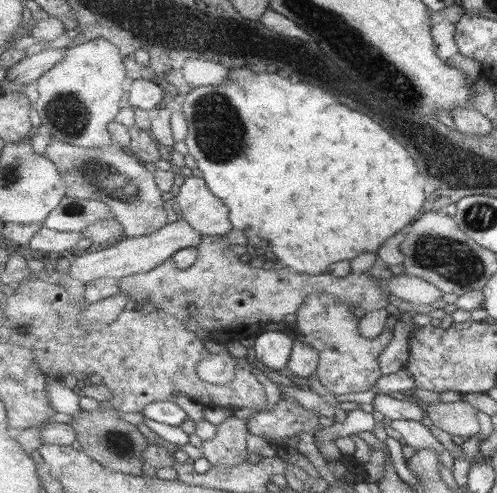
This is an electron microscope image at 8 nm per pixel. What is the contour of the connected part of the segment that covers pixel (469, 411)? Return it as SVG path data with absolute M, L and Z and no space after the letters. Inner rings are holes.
M462 398L454 402L432 404L427 410L428 421L449 433L455 440L467 440L481 430L477 409Z

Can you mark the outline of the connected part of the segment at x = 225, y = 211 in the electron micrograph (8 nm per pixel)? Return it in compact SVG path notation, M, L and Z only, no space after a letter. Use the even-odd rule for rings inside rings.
M186 177L175 201L176 209L181 210L181 218L202 235L225 236L233 230L230 208L211 192L204 177Z

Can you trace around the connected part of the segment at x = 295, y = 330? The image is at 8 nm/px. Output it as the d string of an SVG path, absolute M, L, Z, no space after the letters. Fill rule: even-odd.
M325 290L306 298L303 306L296 312L296 323L290 326L289 335L294 344L297 341L305 343L315 348L320 355L316 372L318 380L334 394L367 392L384 375L380 356L395 338L395 329L387 326L377 339L367 339L362 335L360 324L362 319L353 314L351 305Z

